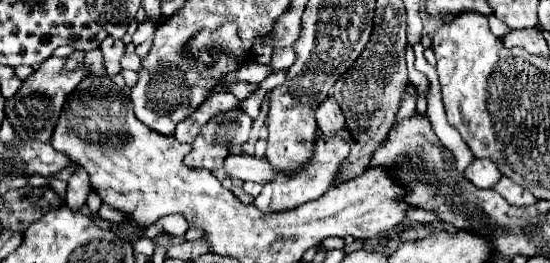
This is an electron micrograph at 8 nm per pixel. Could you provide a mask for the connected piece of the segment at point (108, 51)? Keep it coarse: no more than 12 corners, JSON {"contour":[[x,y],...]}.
{"contour":[[107,37],[99,47],[105,57],[107,75],[121,71],[119,59],[125,53],[121,39]]}

